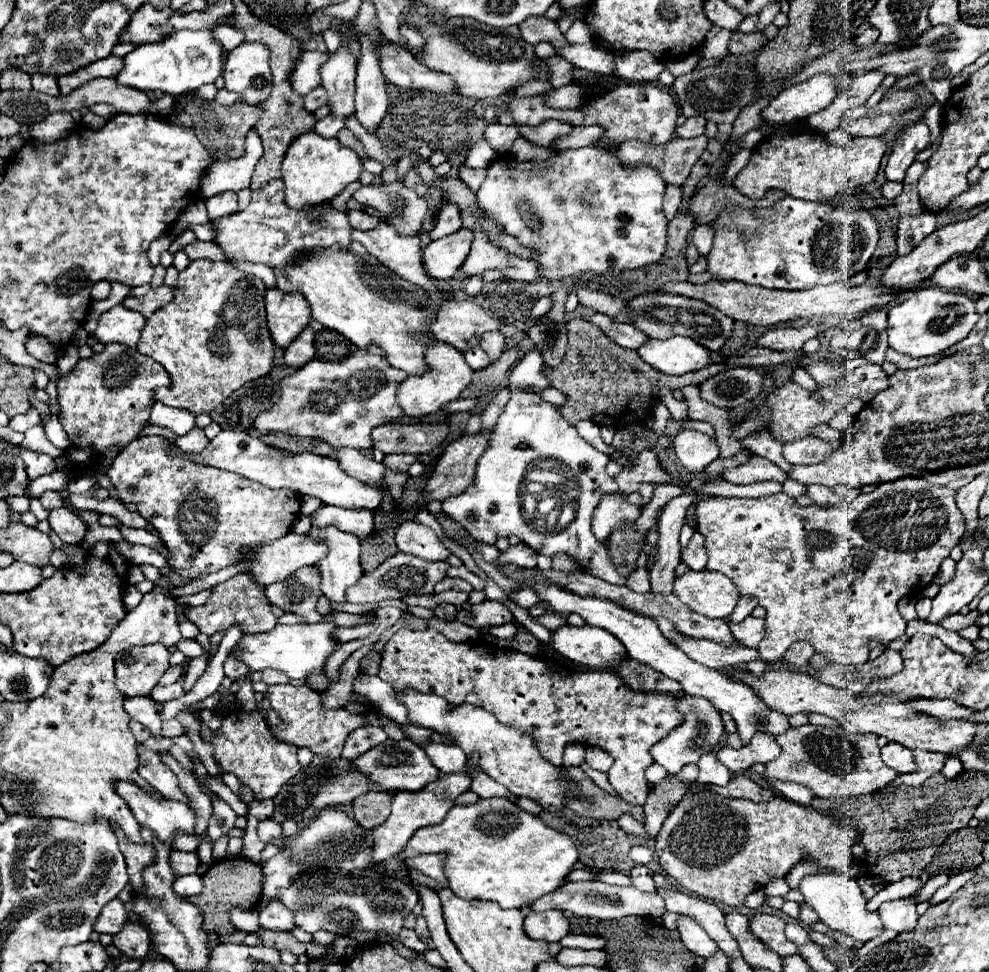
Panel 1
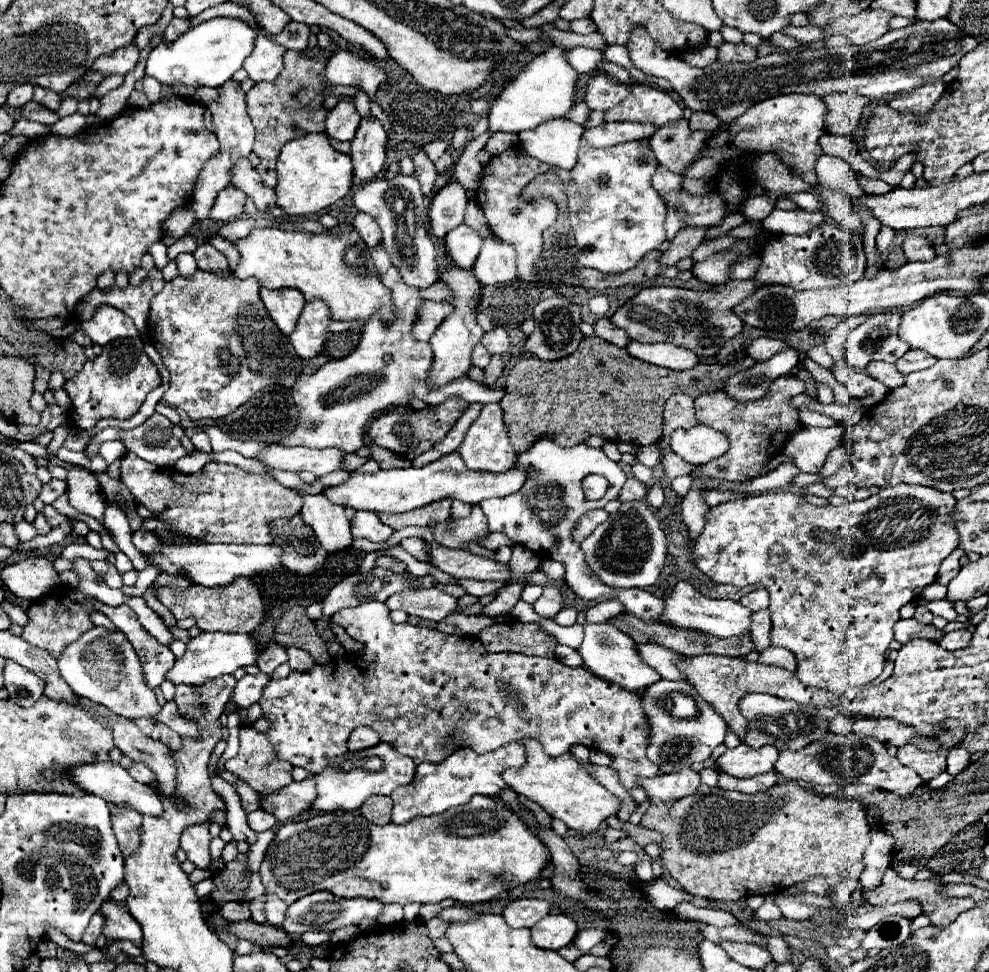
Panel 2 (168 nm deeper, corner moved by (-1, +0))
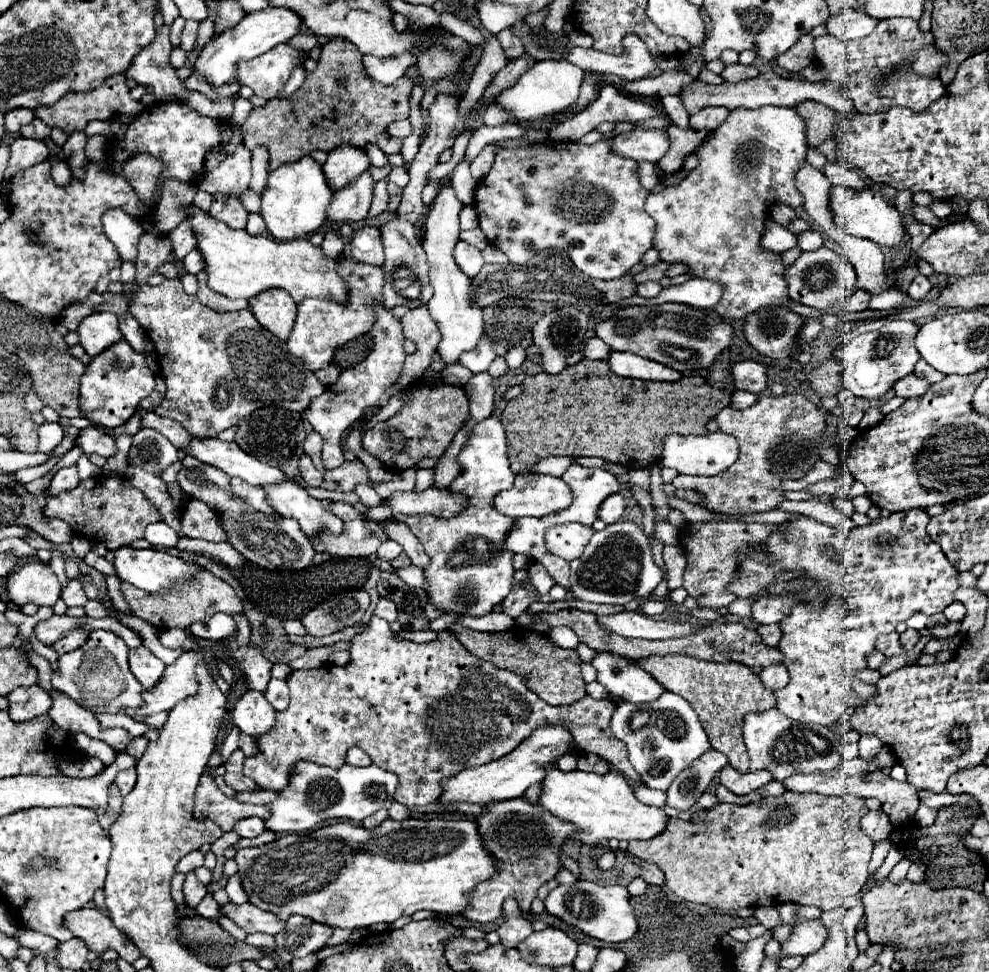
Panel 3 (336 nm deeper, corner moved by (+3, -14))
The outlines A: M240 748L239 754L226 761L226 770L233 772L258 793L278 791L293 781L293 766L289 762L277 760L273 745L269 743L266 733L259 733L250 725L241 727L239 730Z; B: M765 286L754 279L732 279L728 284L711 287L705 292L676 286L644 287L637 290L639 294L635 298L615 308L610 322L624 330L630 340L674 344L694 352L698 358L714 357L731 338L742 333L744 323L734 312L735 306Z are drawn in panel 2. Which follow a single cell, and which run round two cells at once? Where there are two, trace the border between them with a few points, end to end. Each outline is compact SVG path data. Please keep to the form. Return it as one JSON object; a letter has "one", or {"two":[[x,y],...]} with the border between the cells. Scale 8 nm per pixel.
{"A":"one","B":"one"}

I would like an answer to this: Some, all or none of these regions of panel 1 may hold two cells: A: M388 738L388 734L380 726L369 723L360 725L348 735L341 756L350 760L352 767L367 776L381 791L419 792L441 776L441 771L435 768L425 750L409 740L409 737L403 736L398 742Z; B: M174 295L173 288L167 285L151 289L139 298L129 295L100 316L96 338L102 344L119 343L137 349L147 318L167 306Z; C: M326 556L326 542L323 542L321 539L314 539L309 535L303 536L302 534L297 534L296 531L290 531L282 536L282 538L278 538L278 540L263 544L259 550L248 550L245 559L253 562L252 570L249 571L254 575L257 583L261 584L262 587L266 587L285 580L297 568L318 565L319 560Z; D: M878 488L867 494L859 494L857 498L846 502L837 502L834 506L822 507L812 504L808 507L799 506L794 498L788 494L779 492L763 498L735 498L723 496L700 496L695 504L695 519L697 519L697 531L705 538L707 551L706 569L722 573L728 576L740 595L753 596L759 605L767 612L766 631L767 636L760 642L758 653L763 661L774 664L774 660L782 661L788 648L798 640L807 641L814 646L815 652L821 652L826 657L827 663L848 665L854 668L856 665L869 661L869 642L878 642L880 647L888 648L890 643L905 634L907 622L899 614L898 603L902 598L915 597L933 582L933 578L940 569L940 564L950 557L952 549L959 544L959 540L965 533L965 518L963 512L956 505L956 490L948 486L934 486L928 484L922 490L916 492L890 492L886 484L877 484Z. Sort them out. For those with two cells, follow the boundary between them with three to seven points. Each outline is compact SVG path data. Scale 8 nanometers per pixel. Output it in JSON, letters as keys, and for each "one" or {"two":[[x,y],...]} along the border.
{"A":{"two":[[387,739],[356,756],[351,761]]},"B":{"two":[[120,303],[138,311],[146,319]]},"C":"one","D":"one"}

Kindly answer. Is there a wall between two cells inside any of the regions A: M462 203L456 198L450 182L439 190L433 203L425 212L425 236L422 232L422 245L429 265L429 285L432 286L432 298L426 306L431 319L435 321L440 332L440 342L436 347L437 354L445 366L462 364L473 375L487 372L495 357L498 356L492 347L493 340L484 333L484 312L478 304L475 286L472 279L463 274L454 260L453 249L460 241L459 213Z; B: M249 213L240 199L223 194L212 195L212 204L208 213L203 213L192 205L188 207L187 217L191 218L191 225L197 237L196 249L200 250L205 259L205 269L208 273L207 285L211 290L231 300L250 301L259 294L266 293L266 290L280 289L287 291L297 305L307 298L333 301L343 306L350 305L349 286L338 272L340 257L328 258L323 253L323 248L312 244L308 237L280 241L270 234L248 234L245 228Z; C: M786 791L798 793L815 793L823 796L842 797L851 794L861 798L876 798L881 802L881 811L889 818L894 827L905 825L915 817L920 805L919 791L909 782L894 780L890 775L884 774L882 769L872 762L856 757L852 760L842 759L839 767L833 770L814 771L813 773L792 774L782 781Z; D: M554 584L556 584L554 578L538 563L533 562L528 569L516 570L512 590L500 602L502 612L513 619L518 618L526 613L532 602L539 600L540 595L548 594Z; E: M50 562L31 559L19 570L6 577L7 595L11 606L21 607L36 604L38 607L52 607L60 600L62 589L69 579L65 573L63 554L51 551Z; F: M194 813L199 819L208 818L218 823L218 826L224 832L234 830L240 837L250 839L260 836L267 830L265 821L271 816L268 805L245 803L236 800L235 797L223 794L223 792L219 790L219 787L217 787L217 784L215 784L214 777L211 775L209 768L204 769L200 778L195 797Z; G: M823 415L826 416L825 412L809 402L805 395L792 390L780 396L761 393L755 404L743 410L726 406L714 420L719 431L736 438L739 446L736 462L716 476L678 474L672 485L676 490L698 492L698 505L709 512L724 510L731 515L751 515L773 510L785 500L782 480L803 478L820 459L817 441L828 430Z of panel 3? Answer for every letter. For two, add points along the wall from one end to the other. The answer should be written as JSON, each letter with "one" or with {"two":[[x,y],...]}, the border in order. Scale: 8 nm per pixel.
{"A":{"two":[[484,333],[475,347],[466,351],[458,359],[458,362]]},"B":{"two":[[208,212],[215,219],[226,223],[232,228],[244,229]]},"C":"one","D":{"two":[[528,569],[527,573],[530,582],[539,595]]},"E":{"two":[[48,563],[50,570],[59,580],[58,583],[62,588]]},"F":{"two":[[264,821],[256,816],[242,817],[232,826],[232,829]]},"G":"one"}

